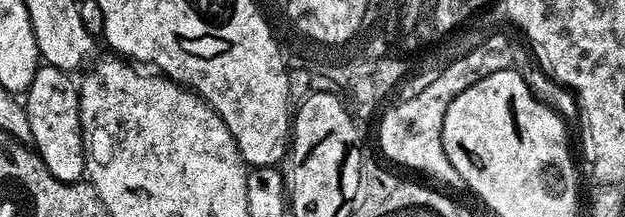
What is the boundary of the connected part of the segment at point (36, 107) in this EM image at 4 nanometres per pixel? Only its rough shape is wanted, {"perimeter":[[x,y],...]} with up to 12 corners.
{"perimeter":[[42,65],[23,106],[32,146],[64,183],[85,175],[77,87]]}

